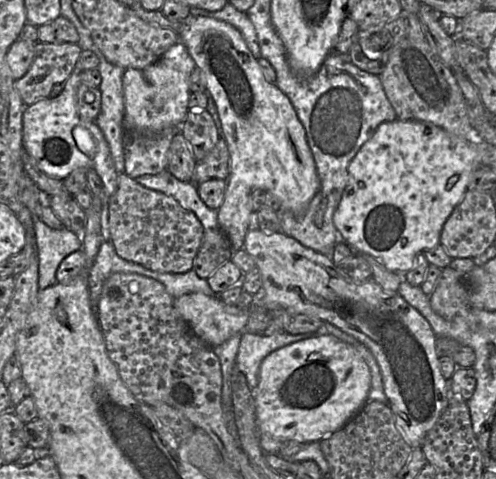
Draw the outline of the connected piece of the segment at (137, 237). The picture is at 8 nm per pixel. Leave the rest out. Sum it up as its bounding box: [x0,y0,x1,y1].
[109,173,204,273]

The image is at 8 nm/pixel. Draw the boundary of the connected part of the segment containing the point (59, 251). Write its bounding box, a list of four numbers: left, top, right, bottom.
[34,218,82,290]

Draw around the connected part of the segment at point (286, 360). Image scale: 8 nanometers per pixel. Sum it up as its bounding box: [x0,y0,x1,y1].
[254,334,370,443]

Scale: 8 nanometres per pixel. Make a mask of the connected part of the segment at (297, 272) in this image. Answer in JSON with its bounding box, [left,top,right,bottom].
[243,229,449,448]

